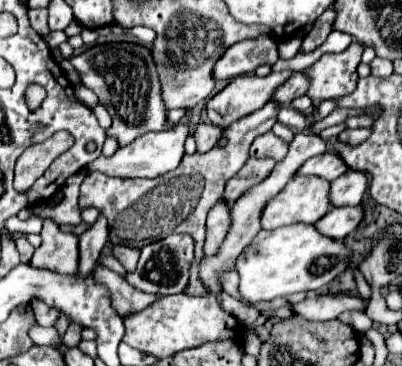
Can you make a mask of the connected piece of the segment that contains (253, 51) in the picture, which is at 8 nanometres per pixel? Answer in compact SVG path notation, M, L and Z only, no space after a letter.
M259 36L229 48L227 54L217 60L213 74L217 80L231 80L241 74L253 74L261 64L275 64L277 60L277 44L269 36Z

